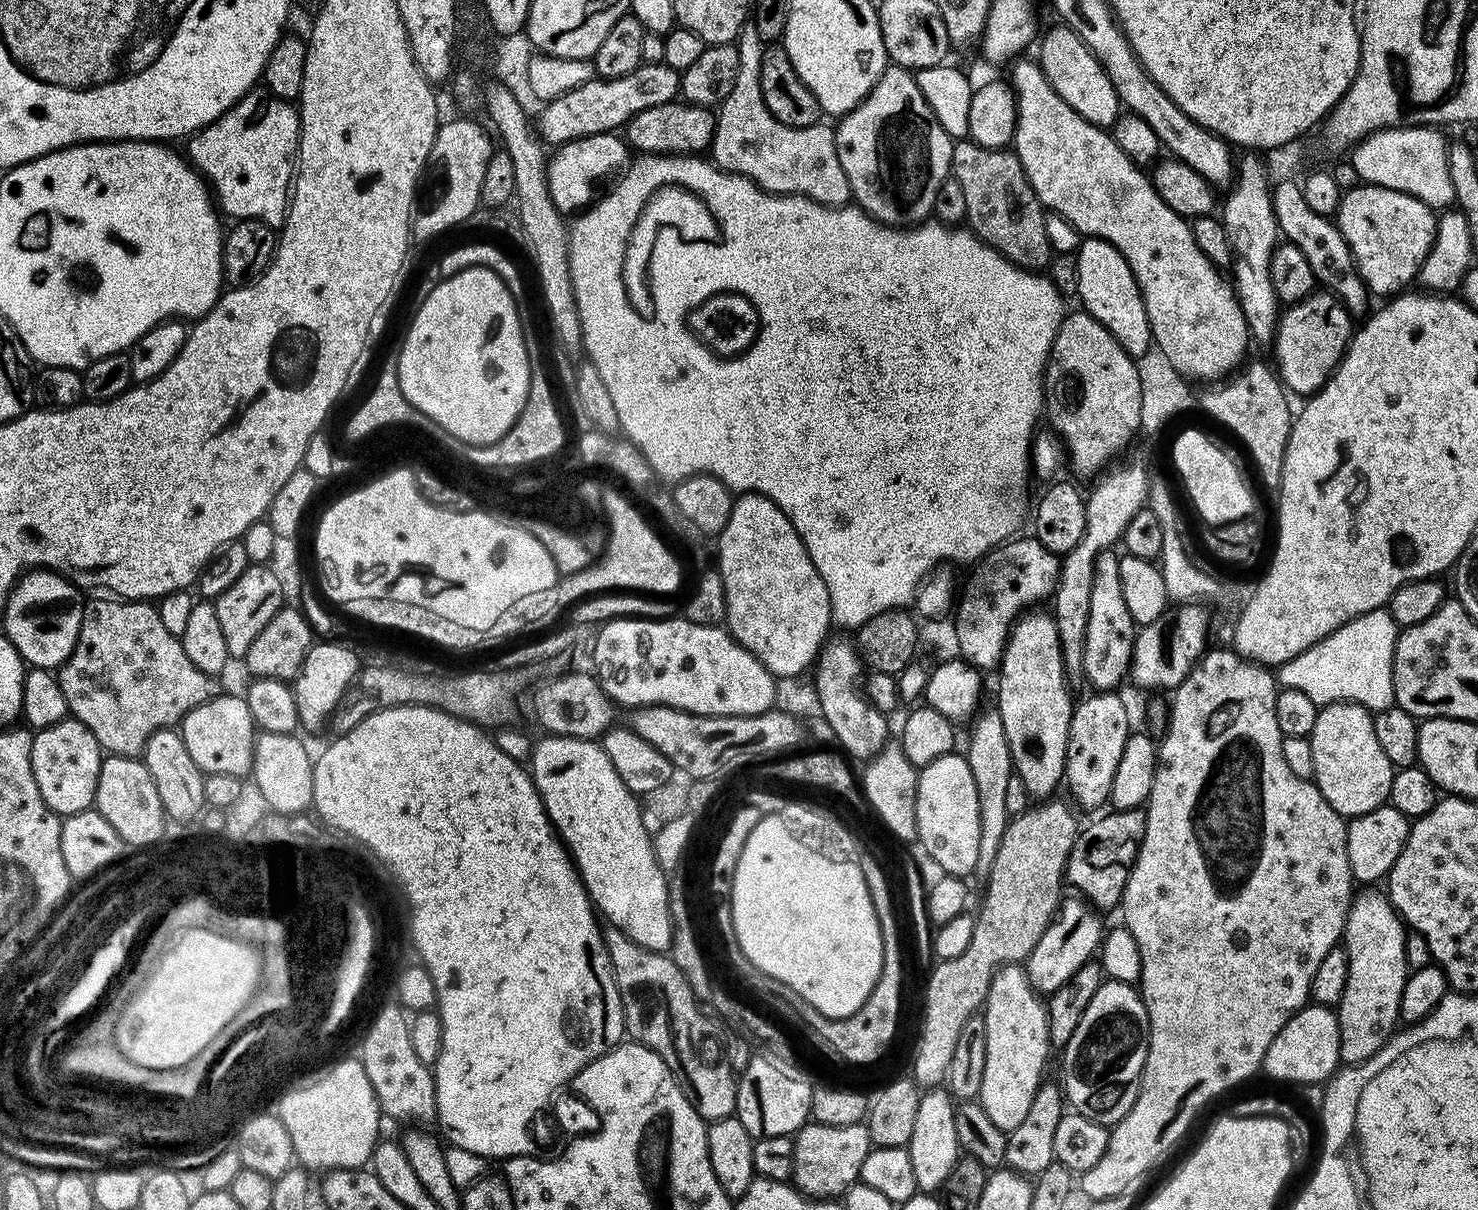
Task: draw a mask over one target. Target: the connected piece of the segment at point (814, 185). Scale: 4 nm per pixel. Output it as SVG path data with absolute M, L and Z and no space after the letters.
M752 22L745 24L735 45L738 50L738 78L734 78L734 90L730 90L718 105L710 149L712 163L723 172L745 176L758 187L778 196L805 196L827 208L845 207L852 200L852 191L850 182L846 182L846 170L842 170L842 162L838 162L833 125L821 122L805 128L782 126L782 122L766 110L766 102L762 102L758 70L765 45Z

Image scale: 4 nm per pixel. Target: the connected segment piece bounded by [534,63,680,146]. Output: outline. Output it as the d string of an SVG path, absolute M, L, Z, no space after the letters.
M643 63L638 70L626 74L623 78L593 78L582 86L547 101L541 107L544 109L541 110L540 117L534 120L534 128L545 145L564 145L583 136L603 132L615 133L623 129L628 120L634 118L634 114L642 114L642 110L650 110L650 106L671 104L679 96L679 72L666 63Z

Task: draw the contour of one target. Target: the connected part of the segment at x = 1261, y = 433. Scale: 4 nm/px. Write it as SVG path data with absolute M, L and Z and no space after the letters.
M1260 360L1253 364L1245 363L1219 386L1205 387L1208 389L1199 393L1198 404L1202 410L1204 407L1206 415L1213 416L1220 424L1225 424L1248 447L1261 478L1276 486L1280 483L1294 412L1288 404L1289 393L1273 365L1268 364L1263 364Z

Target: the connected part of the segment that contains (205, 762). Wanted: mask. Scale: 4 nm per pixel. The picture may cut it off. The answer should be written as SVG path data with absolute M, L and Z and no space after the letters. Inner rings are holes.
M221 694L202 702L202 706L184 715L178 725L178 731L182 742L186 742L186 750L190 750L190 758L194 758L201 772L230 774L241 778L251 773L258 729L250 714L248 701L243 695Z

